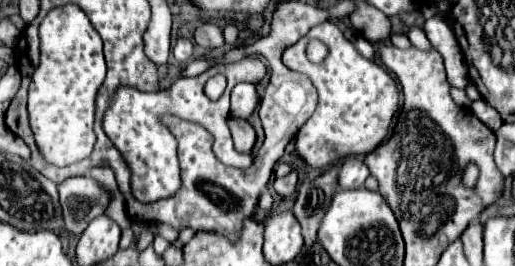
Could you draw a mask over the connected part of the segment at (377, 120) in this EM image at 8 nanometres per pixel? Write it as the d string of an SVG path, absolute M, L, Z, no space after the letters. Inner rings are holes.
M333 21L311 27L295 45L287 47L283 51L283 63L311 77L319 93L315 113L295 135L295 151L305 165L311 169L325 169L347 155L367 155L377 149L389 131L393 115L399 110L397 83L383 67L361 57ZM311 39L321 39L329 47L327 59L319 65L311 63L305 55L305 47Z

